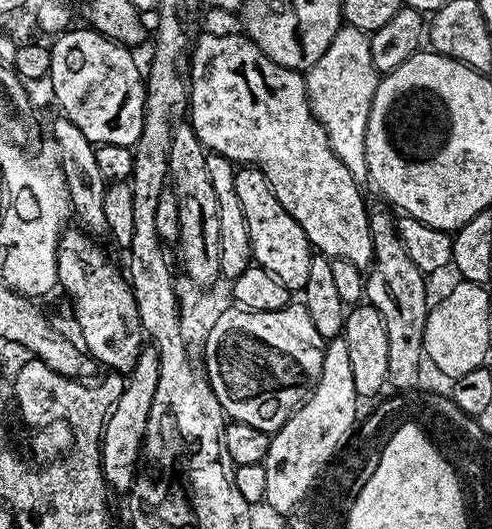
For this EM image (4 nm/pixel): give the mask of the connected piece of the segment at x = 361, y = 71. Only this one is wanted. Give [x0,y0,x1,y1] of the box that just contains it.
[305,26,380,179]

